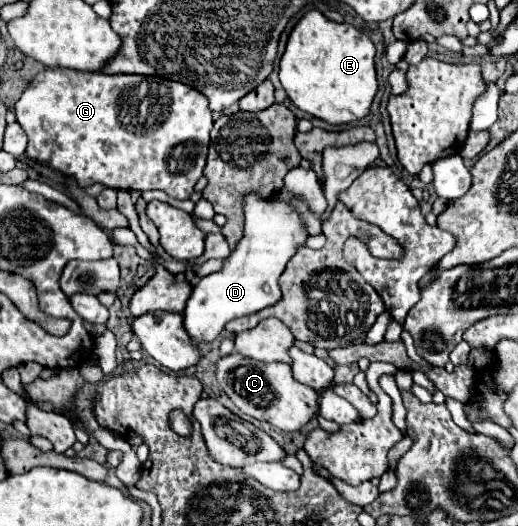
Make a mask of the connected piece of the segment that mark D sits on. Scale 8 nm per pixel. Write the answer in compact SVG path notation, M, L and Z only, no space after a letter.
M250 194L244 198L244 218L244 236L236 250L226 258L224 268L200 278L186 302L184 328L194 342L212 342L230 320L254 314L278 302L278 278L286 262L294 256L294 250L306 240L304 224L284 202L272 202Z

